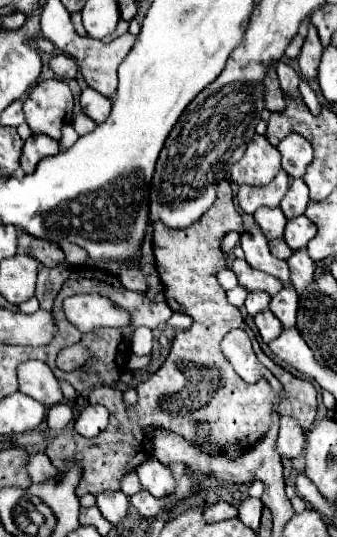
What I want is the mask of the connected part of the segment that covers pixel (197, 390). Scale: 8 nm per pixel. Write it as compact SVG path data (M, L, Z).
M221 181L219 183L219 189L217 189L217 201L213 203L213 207L197 221L193 223L191 227L187 229L181 229L181 231L173 231L173 229L167 229L163 223L157 223L155 225L155 233L153 233L153 253L155 253L155 265L157 265L157 273L163 281L163 287L165 287L165 299L167 299L167 305L173 309L173 311L181 311L181 313L187 313L193 323L189 329L185 331L179 331L173 339L173 347L165 359L165 363L157 369L157 373L151 375L151 381L143 381L137 385L137 393L139 393L139 403L135 407L125 407L123 405L123 399L121 399L121 391L117 387L111 387L111 385L99 385L95 387L91 393L111 393L111 417L109 417L109 425L103 433L99 433L97 437L93 439L87 439L87 437L81 437L81 435L57 435L45 449L47 457L51 459L51 463L59 469L59 471L65 471L67 463L75 461L81 465L83 469L83 477L77 485L77 497L85 495L85 493L93 493L93 495L99 495L103 491L119 491L121 489L121 479L123 475L135 471L135 467L139 467L141 463L145 463L147 459L147 443L149 443L149 437L151 437L151 431L155 429L167 429L167 431L173 431L177 435L183 435L187 441L191 441L195 447L201 447L201 437L197 435L195 427L199 423L207 423L209 425L209 439L211 439L211 445L215 451L219 453L225 453L229 447L233 447L235 443L243 449L243 451L249 451L249 447L253 447L263 433L269 431L269 425L271 425L271 411L279 411L279 413L285 413L285 411L293 411L293 417L299 421L299 425L303 427L303 431L307 433L311 427L313 427L313 419L315 419L315 413L317 413L317 391L313 387L311 381L305 381L305 379L299 379L299 377L293 377L291 373L283 371L281 367L277 367L279 371L279 381L285 389L285 397L279 397L271 391L269 383L267 381L259 381L255 385L249 385L245 383L231 367L231 363L227 361L227 357L223 359L223 353L221 353L221 339L231 331L231 329L245 329L247 333L251 331L239 309L233 307L229 301L227 301L227 295L223 291L223 287L219 285L217 281L217 271L219 269L225 269L227 267L227 253L223 253L221 249L221 239L225 237L225 233L229 231L243 231L243 219L241 215L237 213L235 205L233 205L233 191L231 191L231 185L229 181Z

